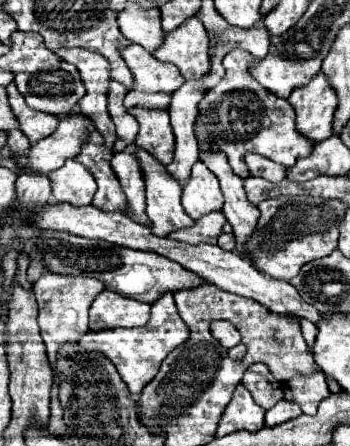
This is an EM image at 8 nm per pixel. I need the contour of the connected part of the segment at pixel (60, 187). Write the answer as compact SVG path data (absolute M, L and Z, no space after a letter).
M68 159L60 169L50 171L52 195L58 203L72 203L74 207L90 205L96 193L96 181L88 175L88 169L74 159Z

